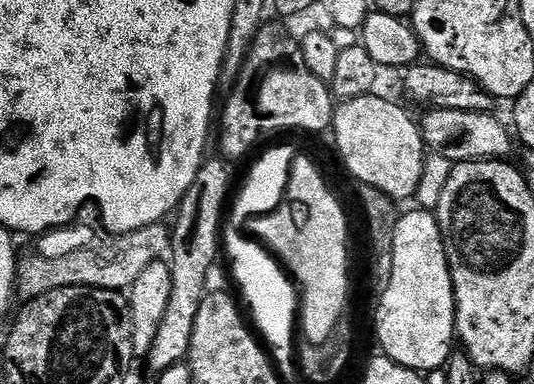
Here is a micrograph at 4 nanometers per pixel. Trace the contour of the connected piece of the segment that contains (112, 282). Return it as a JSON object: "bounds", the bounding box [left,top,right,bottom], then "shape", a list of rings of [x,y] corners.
{"bounds":[16,223,173,301],"shape":[[[153,223],[150,226],[145,226],[144,229],[132,230],[130,233],[124,233],[123,235],[107,234],[106,239],[94,239],[87,247],[74,247],[71,251],[66,251],[63,255],[45,255],[42,251],[26,251],[17,256],[16,259],[16,291],[19,296],[23,295],[23,300],[29,301],[40,297],[44,293],[52,293],[52,289],[64,289],[65,287],[93,287],[100,291],[108,291],[111,293],[117,293],[117,291],[125,292],[136,281],[136,277],[140,277],[141,273],[144,273],[148,269],[148,265],[152,265],[154,261],[167,260],[173,255],[173,236],[169,226],[164,223]]]}

